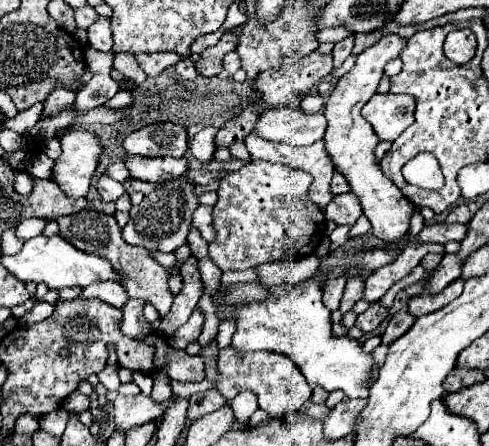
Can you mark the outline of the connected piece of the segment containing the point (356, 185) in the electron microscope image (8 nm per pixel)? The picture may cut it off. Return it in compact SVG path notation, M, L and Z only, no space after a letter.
M387 34L373 46L365 48L357 60L355 66L343 74L333 88L327 104L325 104L325 118L327 118L327 132L325 132L325 150L329 152L335 170L345 176L345 180L351 186L351 192L359 198L363 214L371 220L373 234L381 238L383 242L399 242L403 234L409 230L409 218L413 214L413 204L397 190L389 178L379 168L379 162L375 158L375 146L379 144L377 134L369 126L369 122L363 120L361 108L363 104L377 92L377 86L385 74L385 64L389 60L395 60L403 54L407 48L407 38L397 34Z

